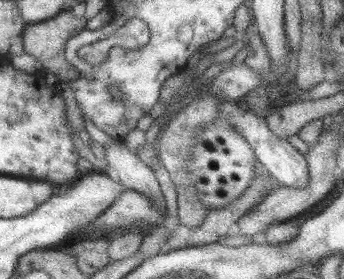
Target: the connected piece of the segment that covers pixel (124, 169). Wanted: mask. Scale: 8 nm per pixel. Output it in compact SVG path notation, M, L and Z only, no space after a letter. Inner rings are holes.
M112 140L104 147L104 157L107 163L105 172L111 174L125 189L136 190L150 198L154 206L165 213L165 201L152 169L146 166L137 155L130 153L126 146Z

